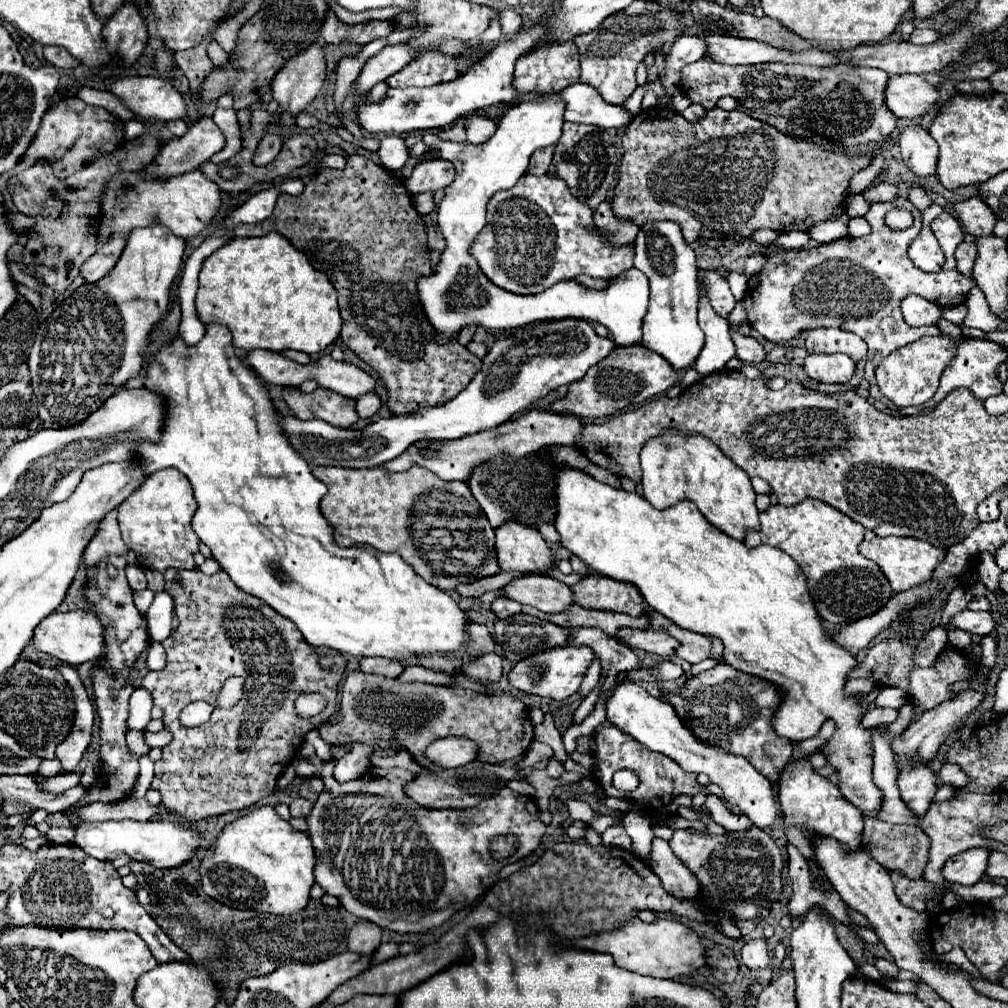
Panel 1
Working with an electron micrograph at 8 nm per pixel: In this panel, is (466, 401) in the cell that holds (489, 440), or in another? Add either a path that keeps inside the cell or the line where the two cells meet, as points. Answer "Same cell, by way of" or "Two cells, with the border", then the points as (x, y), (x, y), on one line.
Two cells, with the border (404, 453), (405, 450), (409, 449), (409, 446), (420, 441), (456, 440), (476, 434), (477, 432), (484, 432), (485, 430), (502, 426), (513, 418)

